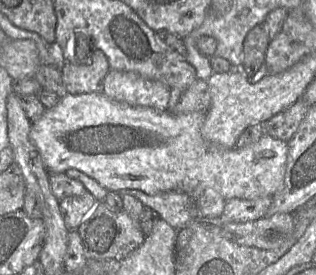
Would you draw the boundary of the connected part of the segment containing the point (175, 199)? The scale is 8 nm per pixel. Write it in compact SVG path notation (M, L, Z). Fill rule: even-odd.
M139 190L118 192L122 197L125 193L134 196L146 208L156 211L176 230L183 229L197 218L197 210L191 197L181 191L168 191L155 195L146 194Z

